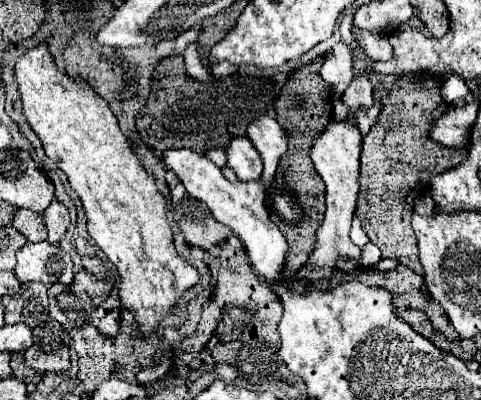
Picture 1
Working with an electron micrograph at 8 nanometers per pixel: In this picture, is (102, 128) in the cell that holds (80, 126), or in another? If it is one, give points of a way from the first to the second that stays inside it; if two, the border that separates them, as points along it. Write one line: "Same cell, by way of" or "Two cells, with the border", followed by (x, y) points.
Same cell, by way of (102, 127)

